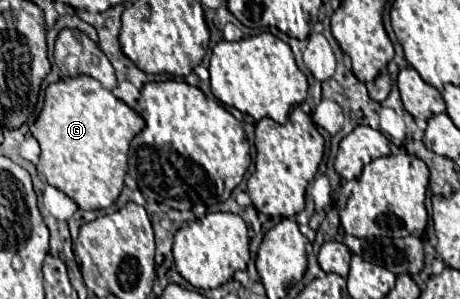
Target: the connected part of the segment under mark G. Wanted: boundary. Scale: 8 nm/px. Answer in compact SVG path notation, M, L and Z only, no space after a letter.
M86 74L62 78L44 92L44 106L30 126L42 154L38 172L46 182L64 190L82 210L104 210L124 188L130 140L144 128L144 120L118 100L98 80Z

